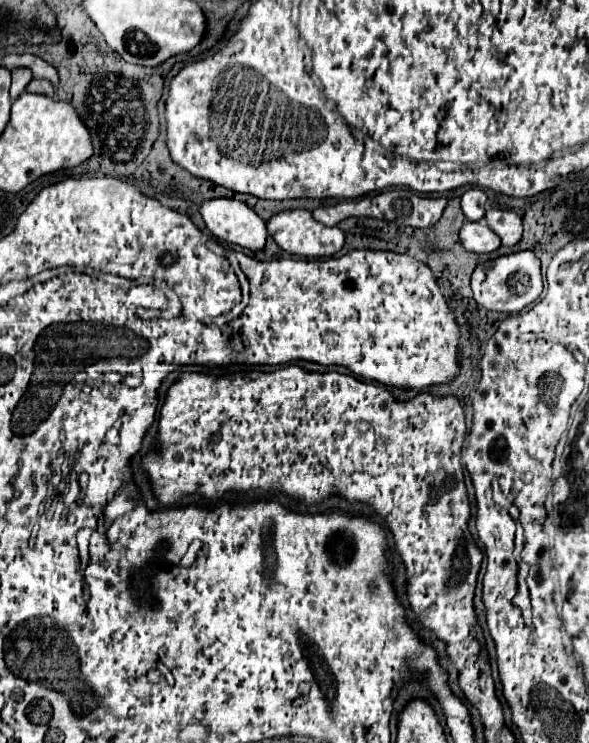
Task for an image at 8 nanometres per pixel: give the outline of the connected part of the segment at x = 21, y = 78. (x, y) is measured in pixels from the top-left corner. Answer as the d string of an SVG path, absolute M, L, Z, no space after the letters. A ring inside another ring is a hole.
M15 68L13 70L13 84L11 84L11 98L15 100L21 92L25 92L27 84L33 80L33 74L31 70L27 68Z

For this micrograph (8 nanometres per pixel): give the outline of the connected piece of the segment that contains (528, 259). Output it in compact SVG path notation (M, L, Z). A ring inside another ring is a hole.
M531 250L513 252L507 256L499 256L495 260L487 260L479 264L471 276L471 290L475 302L491 312L503 314L519 314L523 308L533 304L543 290L541 282L541 262Z

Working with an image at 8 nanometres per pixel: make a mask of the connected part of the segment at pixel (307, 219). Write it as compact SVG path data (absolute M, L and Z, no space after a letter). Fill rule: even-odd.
M285 210L277 212L267 220L267 230L273 236L273 240L279 244L289 254L295 256L311 256L311 258L321 258L321 256L333 256L343 248L345 234L335 226L329 228L325 224L319 224L309 210Z

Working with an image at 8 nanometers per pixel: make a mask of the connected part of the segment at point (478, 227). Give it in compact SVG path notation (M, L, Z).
M465 222L459 232L459 242L469 252L493 252L501 246L499 236L483 222Z

